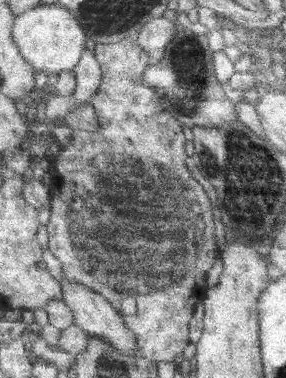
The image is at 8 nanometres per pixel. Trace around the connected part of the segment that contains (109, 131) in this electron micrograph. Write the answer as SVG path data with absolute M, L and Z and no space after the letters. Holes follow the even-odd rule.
M127 38L113 44L96 43L94 53L103 71L103 82L99 91L91 100L100 124L97 132L74 129L69 146L60 149L59 153L51 160L50 173L52 174L52 204L51 216L47 223L48 246L52 253L62 262L64 276L69 282L80 282L91 290L105 295L112 305L121 311L123 300L133 298L136 300L137 311L134 315L124 315L126 325L136 334L138 348L142 355L153 362L175 362L176 358L185 352L189 346L190 322L193 318L196 306L205 298L206 290L209 288L209 270L213 270L217 257L220 256L215 240L215 222L213 222L213 198L205 194L205 186L193 178L193 170L189 170L189 150L185 150L185 138L183 126L173 118L168 110L161 106L159 92L143 82L144 74L149 64L149 54L138 43L137 40ZM185 194L187 200L179 200L179 196Z

